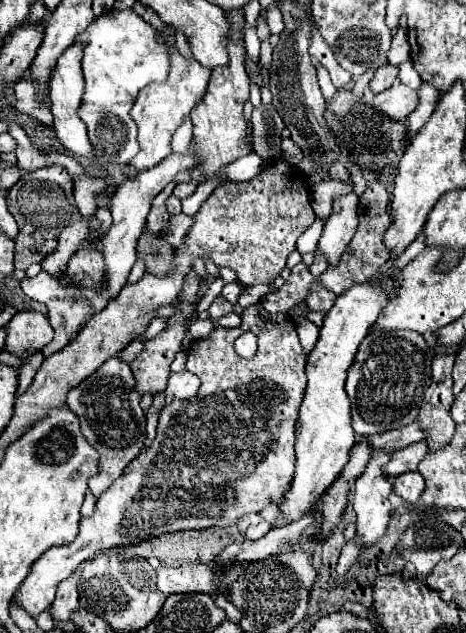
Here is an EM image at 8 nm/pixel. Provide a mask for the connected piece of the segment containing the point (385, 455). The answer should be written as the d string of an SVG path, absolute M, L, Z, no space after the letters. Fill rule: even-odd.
M378 449L378 451L372 451L372 457L364 469L364 473L356 479L356 485L354 485L354 493L352 493L352 507L358 515L358 521L356 521L356 533L362 537L362 547L368 547L372 543L376 543L384 531L386 531L386 525L388 525L388 519L390 519L390 511L392 511L392 505L388 501L390 493L392 493L392 483L388 479L388 475L384 473L384 467L388 465L392 457L392 451L388 449Z

